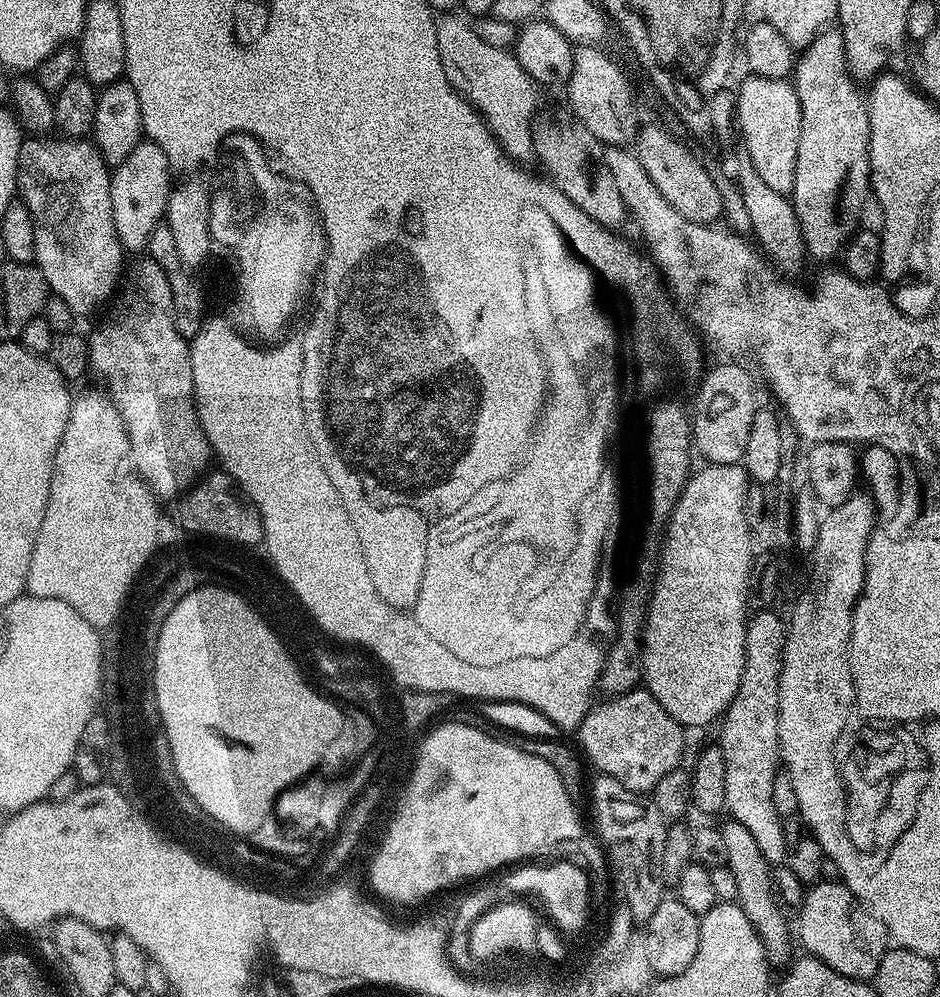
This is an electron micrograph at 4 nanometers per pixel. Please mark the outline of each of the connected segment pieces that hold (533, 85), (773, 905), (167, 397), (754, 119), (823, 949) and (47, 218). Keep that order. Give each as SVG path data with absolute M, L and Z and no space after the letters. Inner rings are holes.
M444 14L436 21L438 54L450 86L479 112L509 158L517 162L531 161L534 156L532 125L537 115L536 107L540 104L541 85L522 70L511 51L486 46L486 42L478 38L475 27L463 15L456 15Z
M731 818L725 819L720 832L726 840L727 853L729 855L727 868L730 874L734 874L734 883L738 885L738 894L735 903L739 904L740 909L750 918L750 926L760 935L762 946L768 955L769 965L784 966L793 959L792 944L794 948L794 936L788 933L789 917L778 910L778 902L774 902L774 890L772 889L772 870L773 865L758 850L758 842L750 835L750 830L742 826L738 821Z
M140 258L136 268L129 267L126 275L122 280L122 292L124 288L124 296L132 304L137 304L140 308L128 308L124 312L124 316L108 316L96 329L93 330L92 336L87 337L88 342L88 367L91 375L97 376L102 383L105 384L106 395L111 400L112 405L120 411L120 416L124 420L124 427L128 430L128 439L133 449L140 448L140 460L138 456L138 472L148 482L149 488L152 489L152 495L165 501L171 492L175 492L176 487L182 486L187 489L190 482L197 479L198 474L205 471L204 463L210 460L210 449L208 442L204 438L204 431L200 429L200 419L196 413L196 400L192 397L192 354L190 351L189 341L184 339L182 334L178 334L178 330L174 330L174 314L172 313L172 291L170 290L170 282L166 278L166 274L158 266L158 262L147 258Z
M745 75L740 89L735 89L735 123L744 135L742 145L750 152L750 161L767 186L788 196L794 186L794 166L798 158L798 134L802 126L802 110L798 94L787 79L775 80Z
M821 879L804 893L804 905L798 917L798 944L807 955L818 958L846 978L871 981L884 953L890 947L886 926L856 899L843 882Z
M56 138L53 144L44 144L33 150L32 161L26 164L26 172L27 168L32 176L25 180L23 177L22 199L34 222L34 263L40 269L42 278L46 278L49 293L62 298L73 315L90 314L111 296L115 288L117 291L125 267L126 249L120 245L114 230L114 214L110 206L110 166L95 143L84 138Z

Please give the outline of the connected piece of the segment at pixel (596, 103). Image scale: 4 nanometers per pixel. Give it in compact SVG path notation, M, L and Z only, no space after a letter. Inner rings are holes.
M580 46L575 49L574 70L566 85L568 100L572 103L571 111L575 119L581 120L601 145L628 148L635 141L642 120L636 117L636 104L632 101L632 88L628 85L627 74L603 50L600 46Z

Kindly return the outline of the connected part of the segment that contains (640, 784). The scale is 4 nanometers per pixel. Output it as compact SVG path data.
M637 686L631 692L605 699L605 704L597 703L586 714L578 729L583 755L588 755L587 763L597 769L597 773L618 778L622 786L631 792L651 793L654 786L670 770L681 767L684 756L684 735L686 729L679 724L650 694L647 688Z

